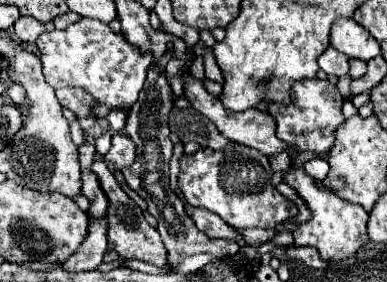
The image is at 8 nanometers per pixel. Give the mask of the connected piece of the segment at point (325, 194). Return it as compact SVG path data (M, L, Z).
M289 167L283 181L295 189L295 193L305 201L305 205L311 211L311 219L301 223L293 231L295 247L303 247L303 245L315 247L315 249L319 249L321 259L331 263L331 261L341 261L341 259L347 259L349 255L355 255L361 249L361 245L365 241L369 241L369 237L367 237L367 217L369 215L365 213L363 207L345 203L343 199L337 199L329 191L317 187L317 183L303 171L303 167L299 167L299 169Z

